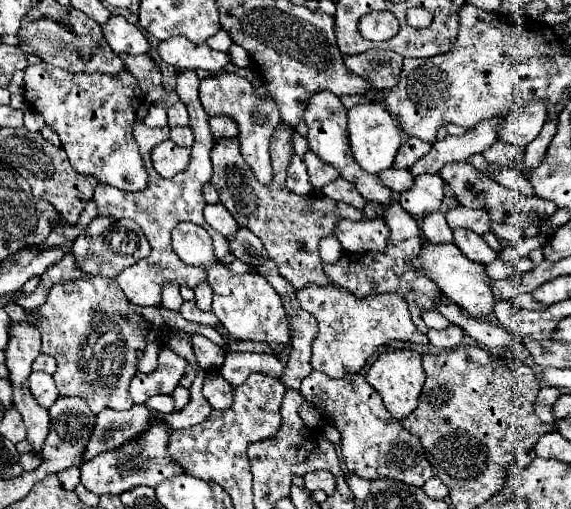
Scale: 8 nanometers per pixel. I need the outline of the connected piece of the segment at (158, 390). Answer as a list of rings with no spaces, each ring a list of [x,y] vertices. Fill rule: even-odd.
[[[167,346],[159,350],[159,366],[150,374],[137,372],[129,385],[129,394],[135,404],[145,404],[147,398],[157,394],[171,394],[185,374],[187,362],[183,356],[175,354]]]

